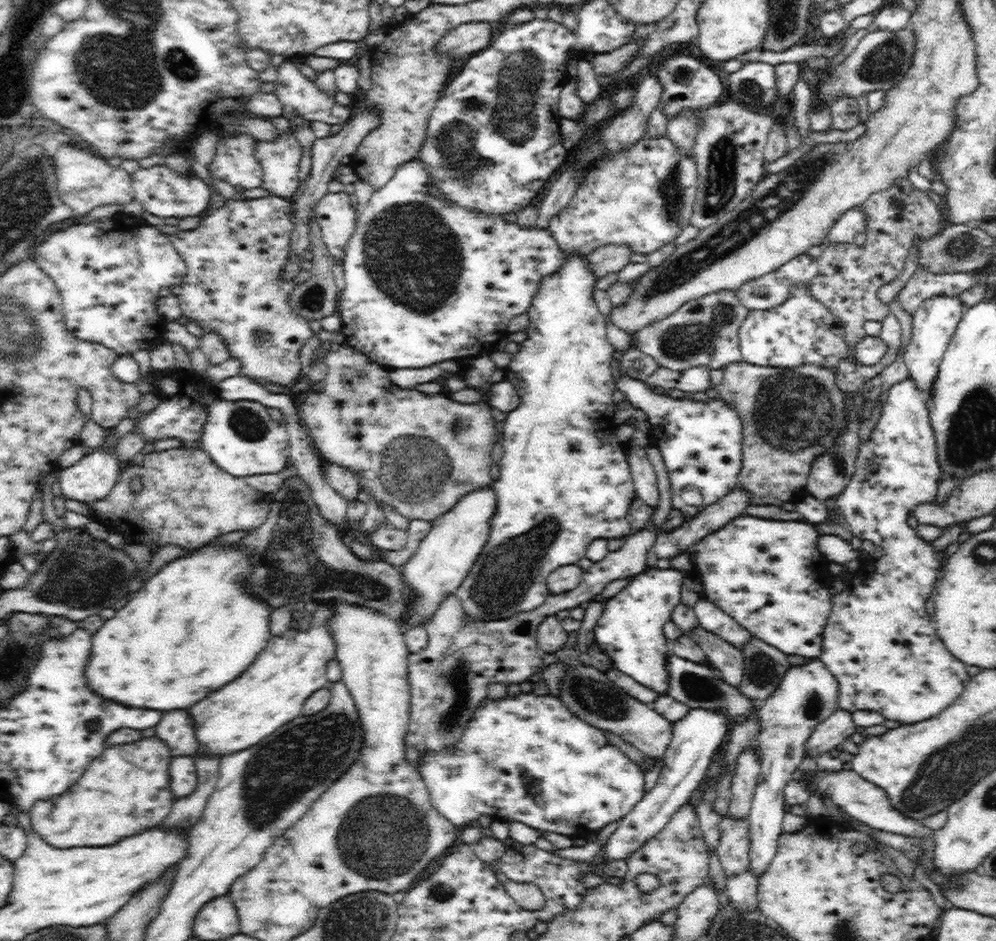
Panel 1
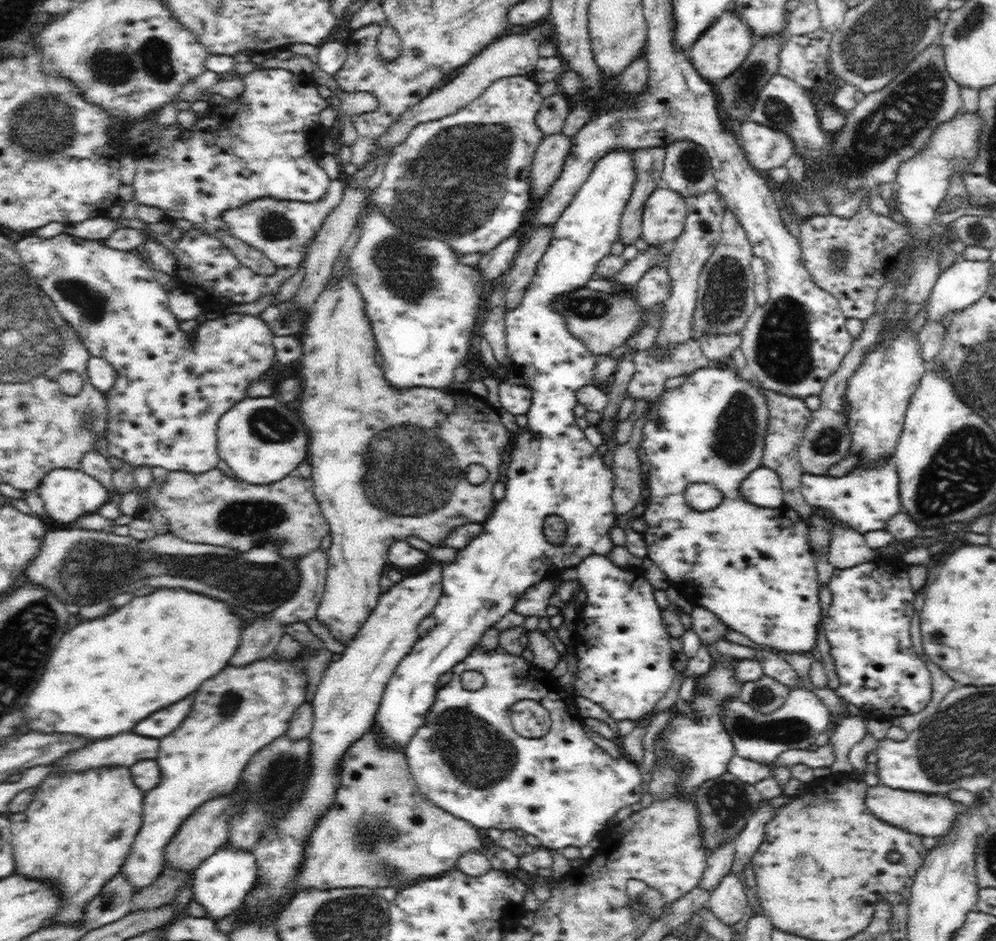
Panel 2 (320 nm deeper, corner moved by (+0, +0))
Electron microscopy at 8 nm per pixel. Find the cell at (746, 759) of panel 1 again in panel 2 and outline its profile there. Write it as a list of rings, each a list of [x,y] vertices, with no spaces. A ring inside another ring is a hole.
[[[733,842],[720,844],[720,848],[709,851],[707,865],[699,882],[699,887],[712,892],[728,872],[731,872],[734,858]]]

